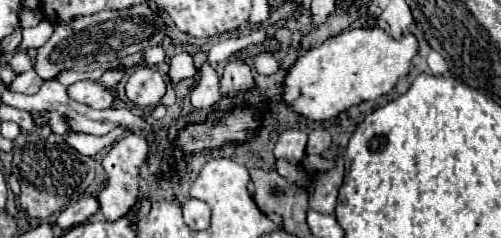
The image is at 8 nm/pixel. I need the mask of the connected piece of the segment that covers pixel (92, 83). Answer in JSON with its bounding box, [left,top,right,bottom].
[68,80,116,108]

